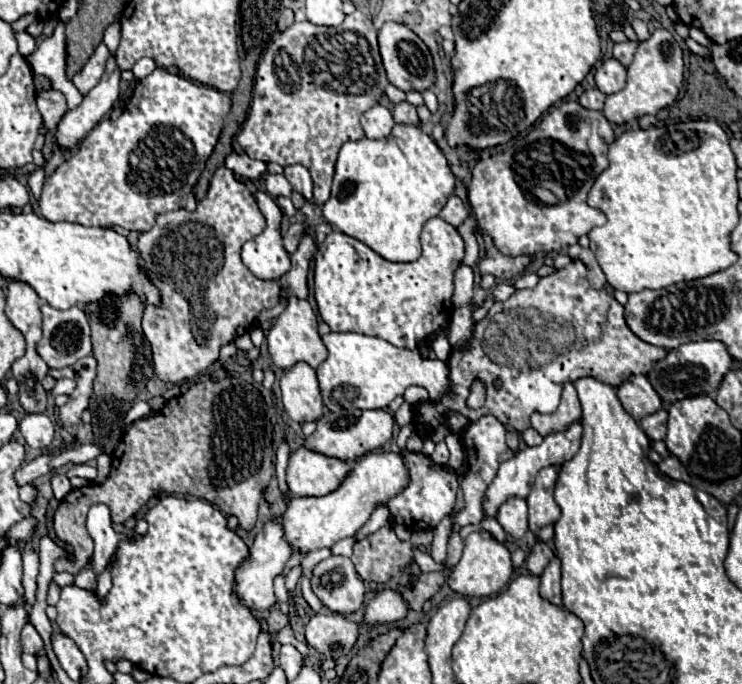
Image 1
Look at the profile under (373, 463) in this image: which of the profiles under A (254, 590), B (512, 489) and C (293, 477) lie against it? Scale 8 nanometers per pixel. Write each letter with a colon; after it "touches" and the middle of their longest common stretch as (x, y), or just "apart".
A: touches (283, 536)
B: apart
C: touches (327, 493)

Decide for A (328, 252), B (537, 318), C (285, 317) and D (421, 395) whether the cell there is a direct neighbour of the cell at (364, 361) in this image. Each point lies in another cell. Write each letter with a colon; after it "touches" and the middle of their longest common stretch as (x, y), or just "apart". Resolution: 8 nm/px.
A: touches (376, 337)
B: touches (448, 384)
C: touches (326, 351)
D: touches (418, 385)

